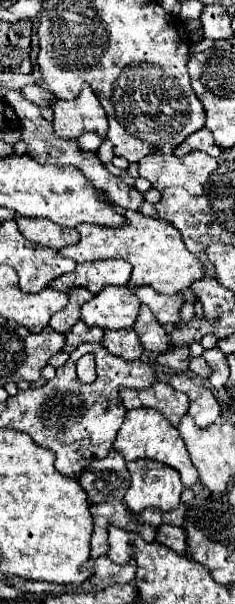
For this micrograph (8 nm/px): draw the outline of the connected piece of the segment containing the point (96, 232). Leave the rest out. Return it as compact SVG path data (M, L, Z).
M127 212L127 226L123 228L105 228L105 226L81 226L81 242L73 248L61 250L63 256L69 256L77 262L89 260L107 260L107 258L123 258L133 266L133 274L129 278L131 288L153 286L161 294L179 294L189 288L195 280L205 276L203 264L195 254L187 252L181 234L175 226L165 220L157 220L151 216L143 216L141 212Z

